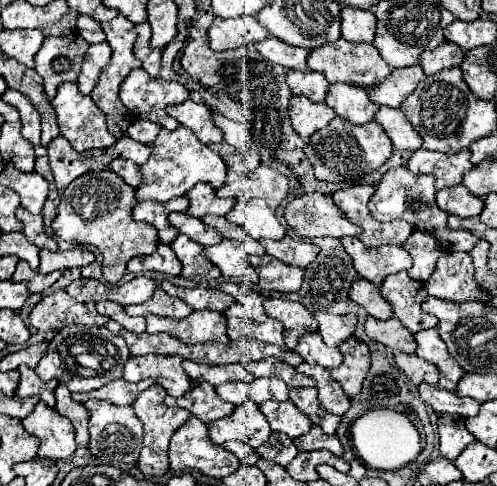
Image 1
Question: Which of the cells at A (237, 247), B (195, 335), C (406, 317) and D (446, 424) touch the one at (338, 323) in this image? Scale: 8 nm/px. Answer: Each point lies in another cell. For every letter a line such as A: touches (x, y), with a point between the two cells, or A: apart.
A: apart
B: apart
C: apart
D: apart

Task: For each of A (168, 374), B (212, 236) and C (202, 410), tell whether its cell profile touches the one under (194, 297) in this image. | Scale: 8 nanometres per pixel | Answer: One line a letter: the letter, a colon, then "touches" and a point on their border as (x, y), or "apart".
A: apart
B: apart
C: apart

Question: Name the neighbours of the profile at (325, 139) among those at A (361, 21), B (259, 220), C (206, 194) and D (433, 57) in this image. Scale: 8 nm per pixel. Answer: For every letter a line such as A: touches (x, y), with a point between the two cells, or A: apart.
A: apart
B: apart
C: apart
D: apart

